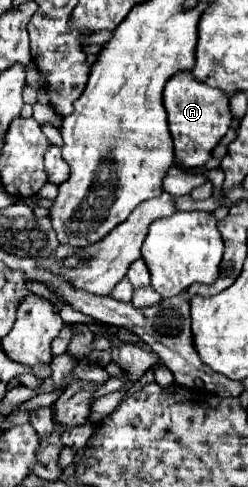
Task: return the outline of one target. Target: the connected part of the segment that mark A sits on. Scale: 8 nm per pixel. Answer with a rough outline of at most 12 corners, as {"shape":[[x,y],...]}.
{"shape":[[190,72],[164,86],[180,166],[210,160],[230,100]]}

